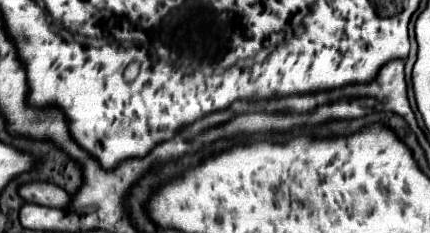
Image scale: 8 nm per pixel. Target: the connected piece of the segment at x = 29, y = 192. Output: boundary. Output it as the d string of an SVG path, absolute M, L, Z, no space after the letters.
M35 181L35 183L27 183L19 189L19 195L29 201L29 203L37 203L37 205L45 205L45 207L69 207L71 205L71 195L53 185L53 183L43 183L43 181Z

